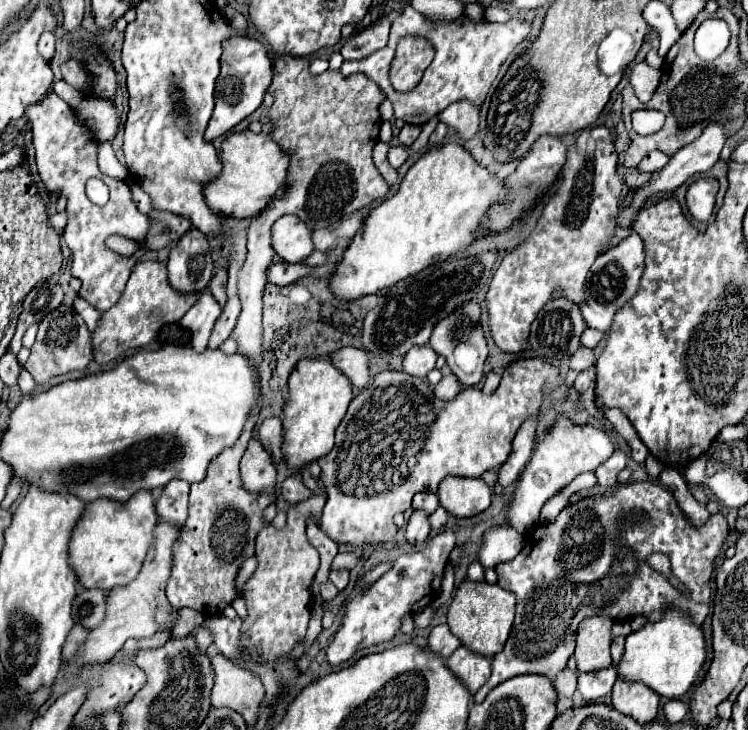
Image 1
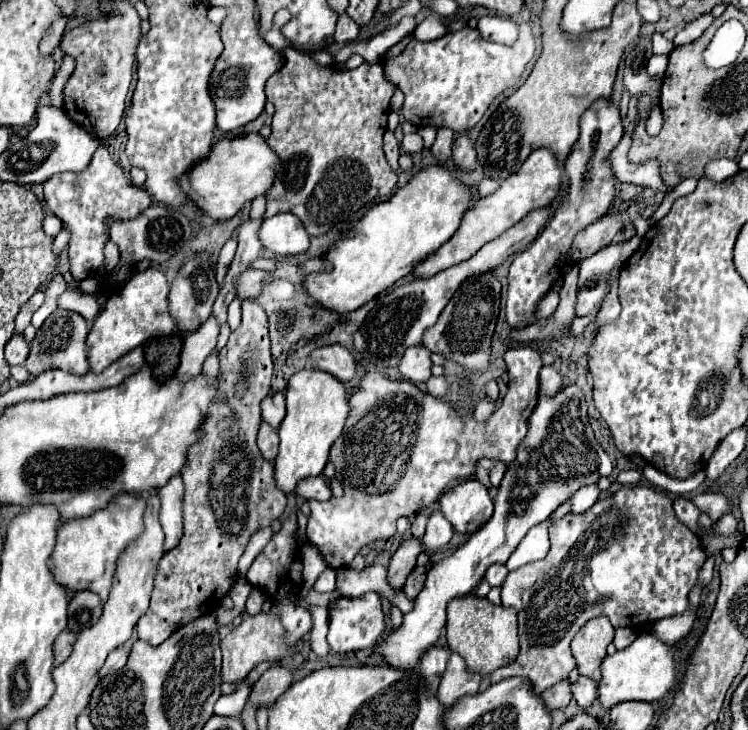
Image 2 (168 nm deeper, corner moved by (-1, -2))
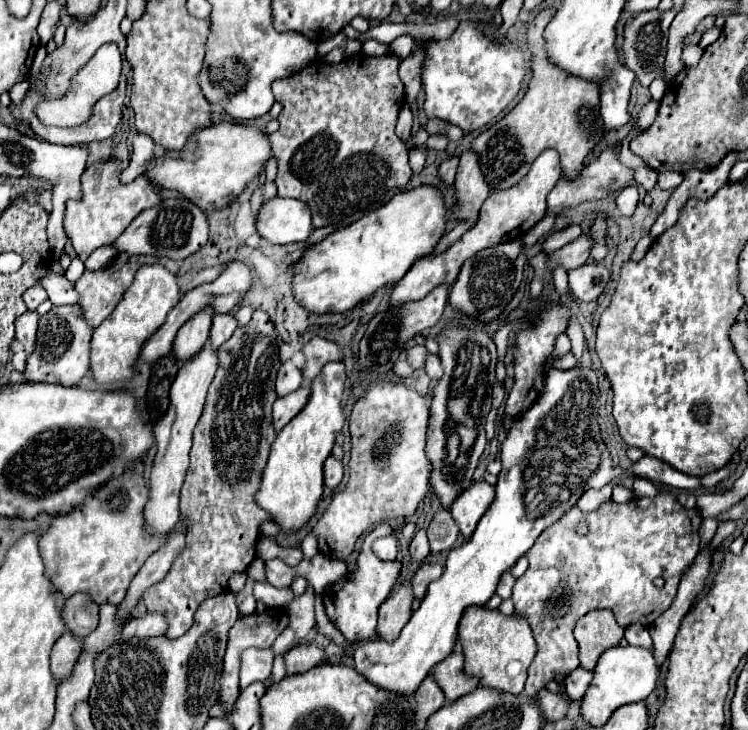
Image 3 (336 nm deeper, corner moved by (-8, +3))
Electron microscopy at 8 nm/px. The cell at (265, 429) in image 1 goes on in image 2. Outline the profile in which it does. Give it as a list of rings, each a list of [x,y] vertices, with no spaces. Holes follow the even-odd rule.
[[[270,394],[264,402],[262,402],[262,420],[266,424],[270,424],[272,428],[278,428],[284,420],[284,412],[286,412],[286,402],[284,402],[284,394]]]

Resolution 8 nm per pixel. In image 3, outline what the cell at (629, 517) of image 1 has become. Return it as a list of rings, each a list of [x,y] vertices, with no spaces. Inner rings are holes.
[[[661,491],[653,499],[631,499],[627,503],[607,501],[587,515],[579,507],[571,507],[557,523],[547,527],[525,553],[529,569],[515,581],[511,597],[515,613],[527,619],[537,641],[525,693],[535,697],[547,681],[557,675],[565,677],[579,667],[573,627],[585,613],[609,609],[621,627],[633,623],[651,627],[653,621],[669,609],[677,595],[681,571],[685,571],[699,553],[699,525],[701,515],[697,509],[683,515],[683,507],[675,495]],[[579,521],[589,525],[585,537],[573,531]]]

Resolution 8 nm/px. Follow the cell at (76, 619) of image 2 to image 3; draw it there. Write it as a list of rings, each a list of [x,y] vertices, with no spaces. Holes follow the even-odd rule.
[[[83,593],[69,597],[61,613],[67,625],[67,631],[73,633],[75,637],[87,637],[99,623],[99,605]],[[73,611],[75,611],[75,619],[73,619]]]

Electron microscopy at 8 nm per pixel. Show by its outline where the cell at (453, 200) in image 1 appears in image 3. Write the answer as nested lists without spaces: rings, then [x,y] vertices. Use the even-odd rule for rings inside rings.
[[[421,185],[417,189],[397,193],[383,207],[371,211],[369,215],[361,217],[359,221],[355,221],[343,229],[329,233],[323,241],[309,247],[303,253],[303,257],[299,259],[301,269],[295,271],[293,281],[291,281],[293,283],[293,297],[301,307],[305,307],[307,311],[317,313],[317,315],[321,315],[321,313],[345,313],[345,311],[353,309],[365,297],[373,295],[379,287],[393,285],[399,279],[403,279],[403,275],[409,271],[409,267],[419,257],[425,257],[433,251],[433,247],[439,243],[443,231],[445,231],[445,205],[443,205],[441,191],[433,189],[431,185]]]

